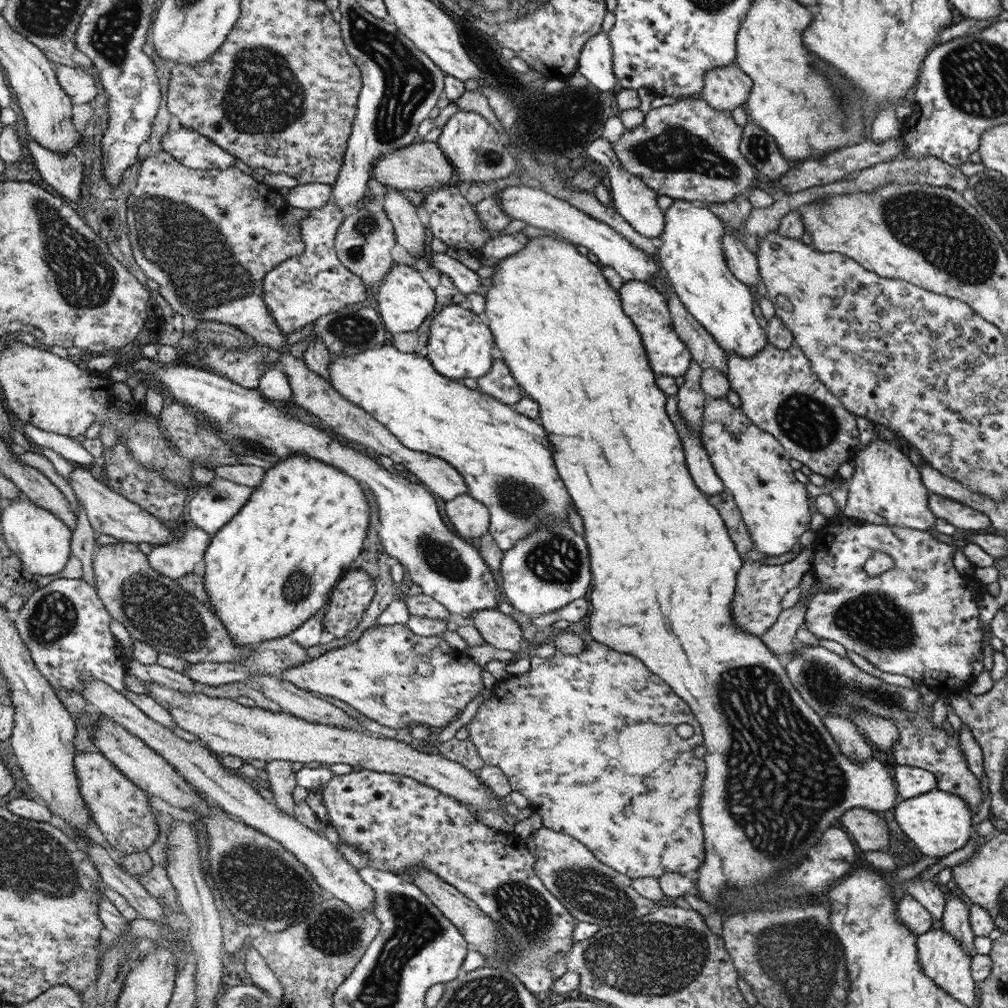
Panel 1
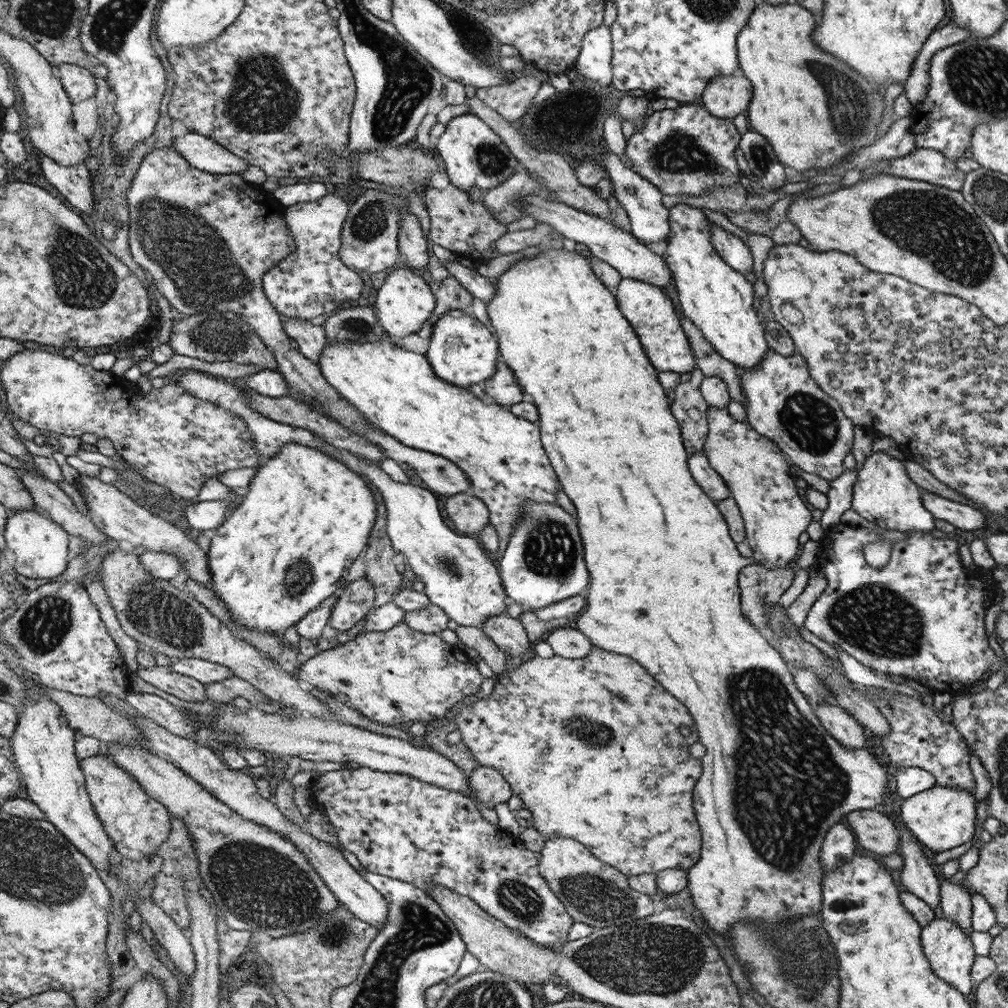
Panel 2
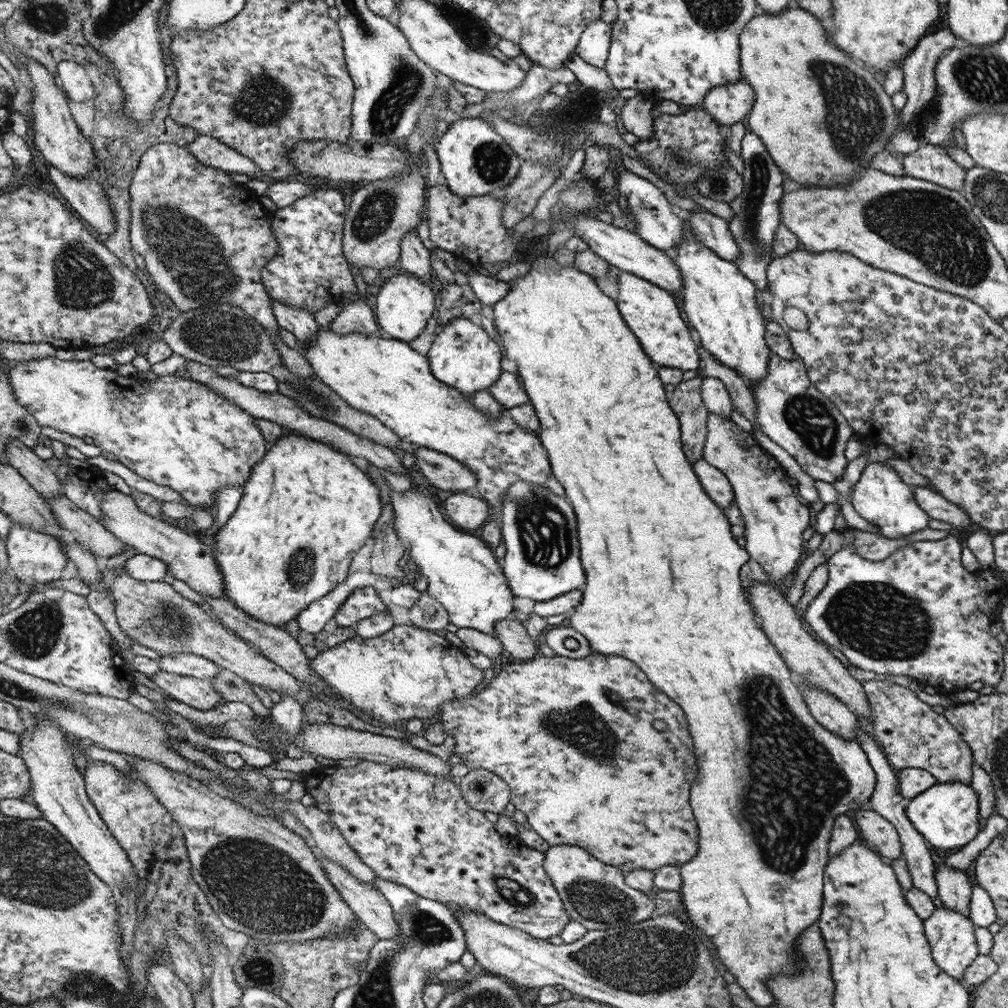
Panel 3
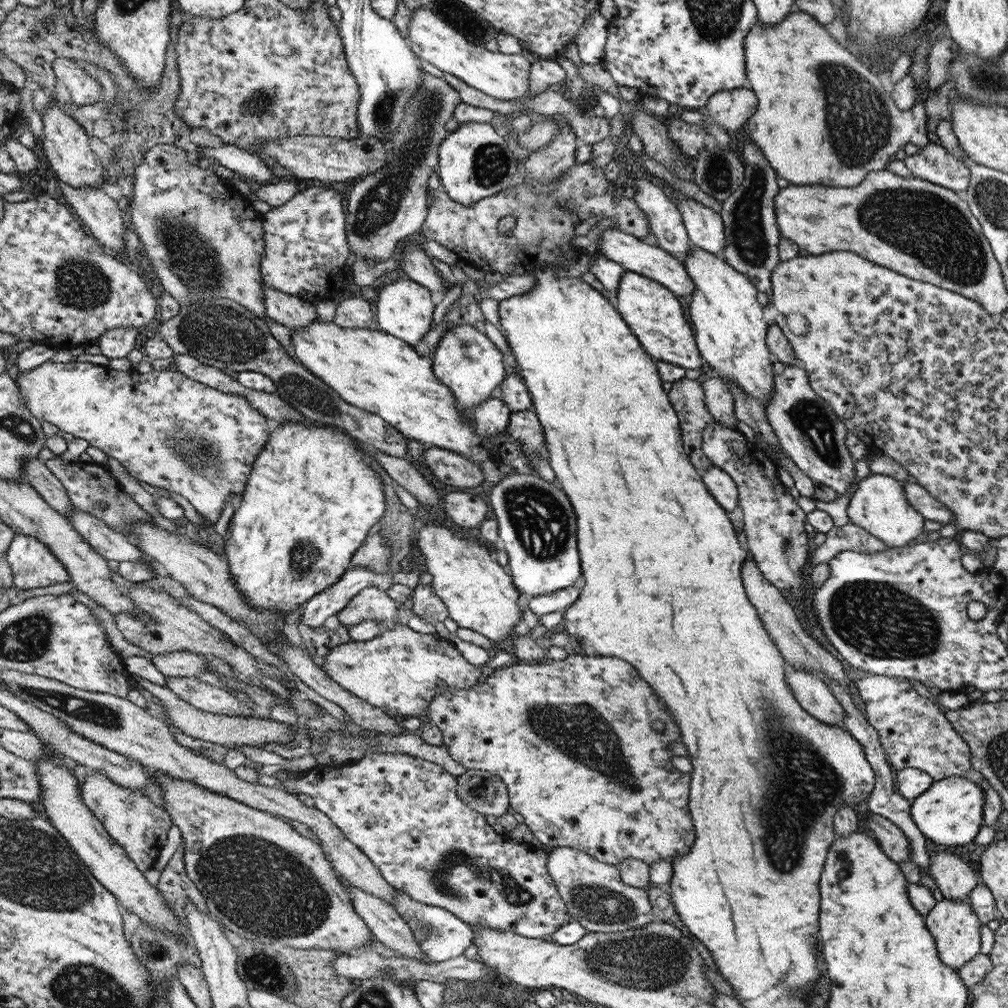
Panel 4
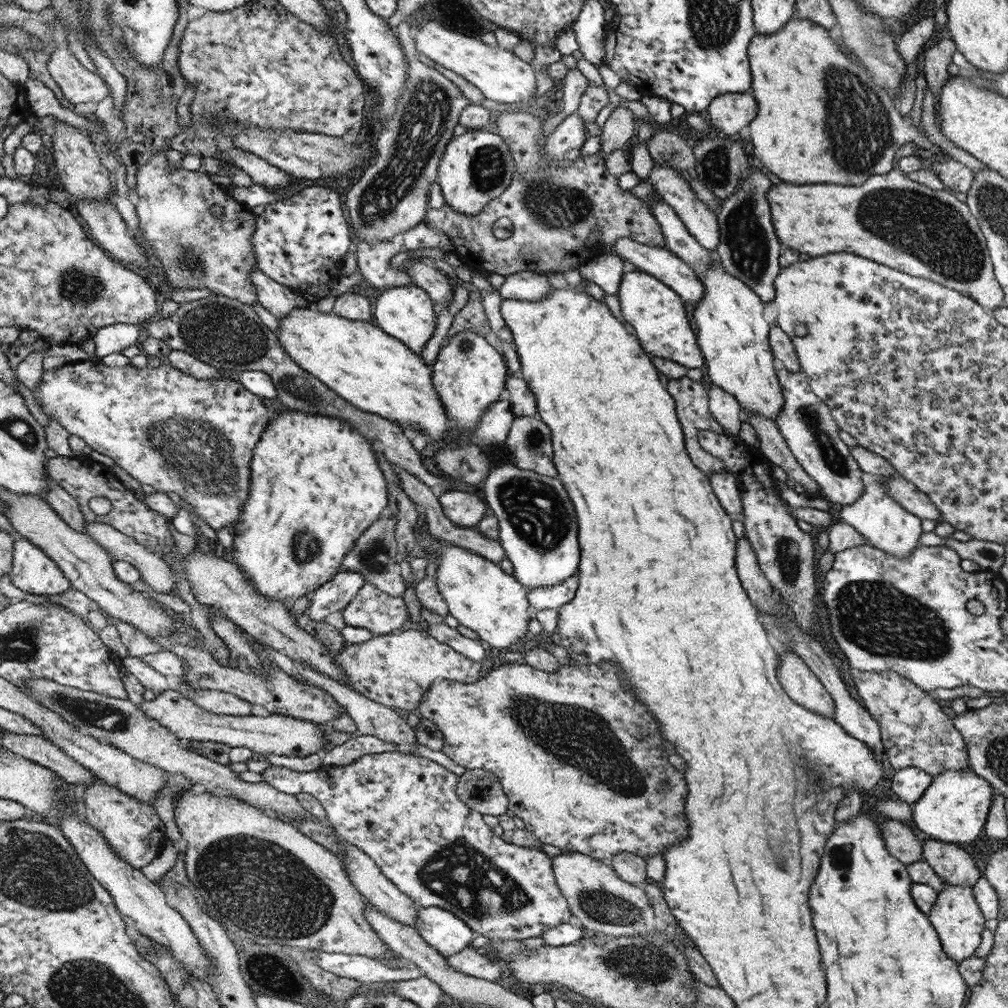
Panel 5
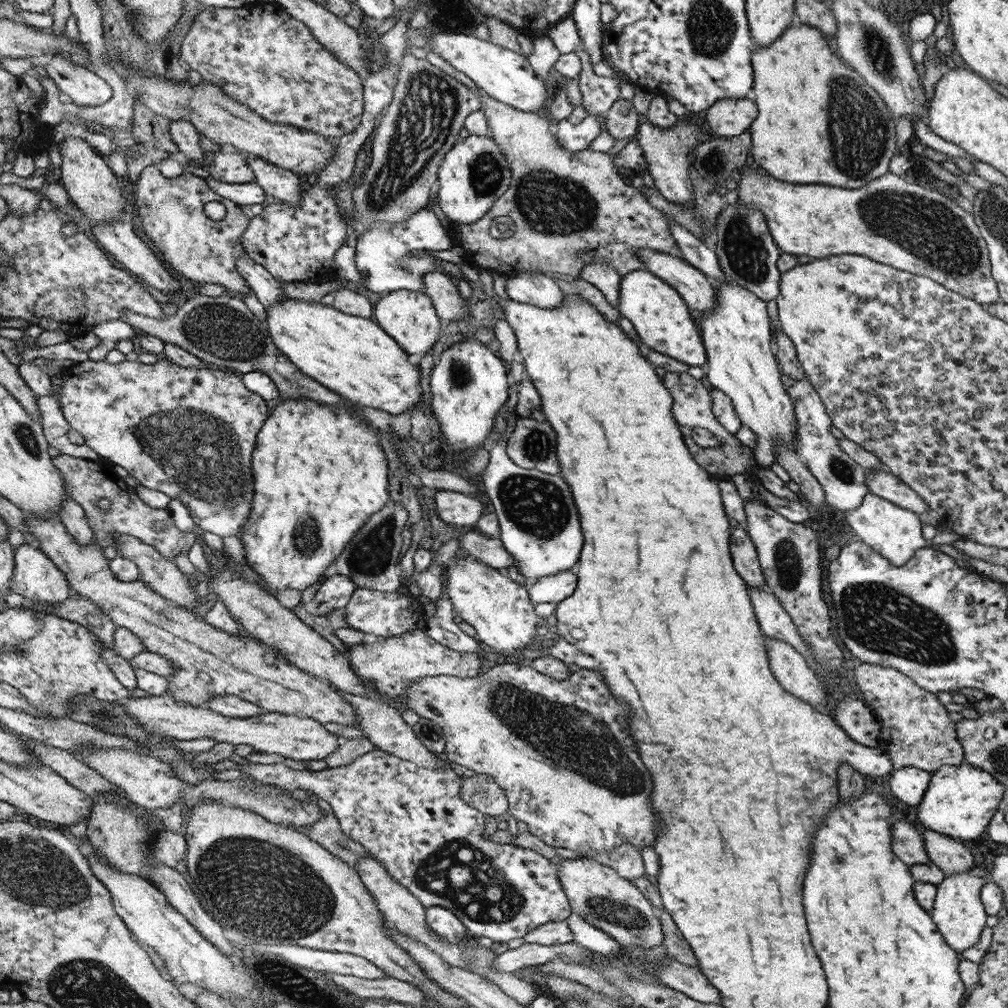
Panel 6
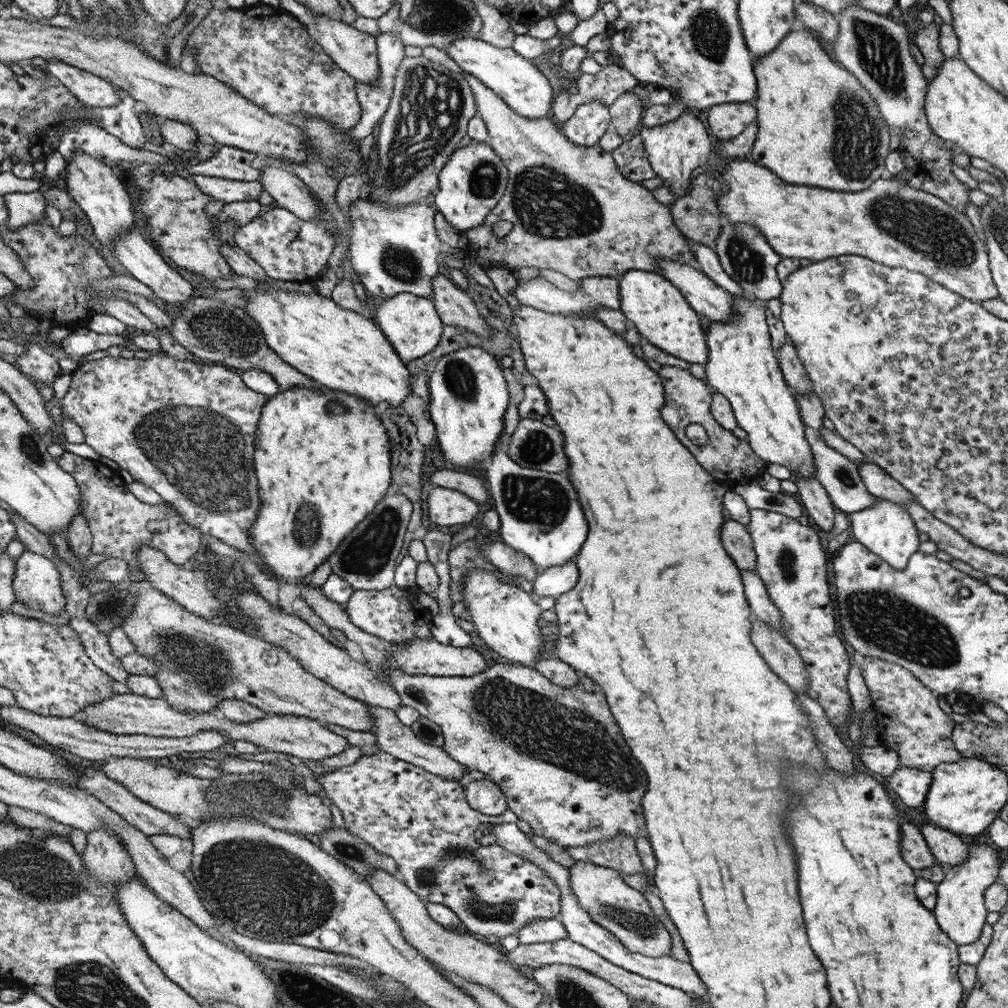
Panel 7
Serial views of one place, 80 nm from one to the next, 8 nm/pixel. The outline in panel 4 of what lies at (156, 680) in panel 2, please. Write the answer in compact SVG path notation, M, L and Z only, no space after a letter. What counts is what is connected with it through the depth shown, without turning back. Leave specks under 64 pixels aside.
M166 677L166 687L198 710L230 716L239 714L242 717L250 717L253 715L253 709L232 697L231 693L220 688L213 688L199 679L198 677Z

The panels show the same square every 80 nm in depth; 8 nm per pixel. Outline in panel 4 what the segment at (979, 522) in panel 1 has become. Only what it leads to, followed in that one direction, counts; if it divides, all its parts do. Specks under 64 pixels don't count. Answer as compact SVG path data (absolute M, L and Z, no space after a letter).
M908 481L903 483L906 498L909 503L928 520L934 520L942 525L953 522L953 512L934 498L918 482Z

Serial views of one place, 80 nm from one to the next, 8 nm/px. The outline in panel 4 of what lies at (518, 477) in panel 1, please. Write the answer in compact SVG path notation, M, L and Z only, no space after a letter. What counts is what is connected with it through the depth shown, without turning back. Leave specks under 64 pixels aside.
M318 319L313 320L308 326L301 326L292 331L291 345L294 347L294 354L314 376L331 386L348 404L380 416L408 439L418 440L426 446L457 452L474 464L482 465L480 470L484 473L484 480L481 485L486 492L490 492L507 474L536 474L529 465L529 456L525 455L525 446L510 436L507 430L494 436L478 434L471 415L458 412L454 393L438 380L430 357L418 355L414 346L405 340L382 331L372 331L370 328L343 328L333 321L324 323Z

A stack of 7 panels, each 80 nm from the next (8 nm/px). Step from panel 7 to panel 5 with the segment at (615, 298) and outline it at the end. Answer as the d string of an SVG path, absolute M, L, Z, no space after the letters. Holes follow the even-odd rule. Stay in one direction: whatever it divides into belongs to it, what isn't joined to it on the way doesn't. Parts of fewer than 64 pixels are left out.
M594 254L578 268L582 278L598 284L605 293L617 295L627 268L621 257ZM531 271L510 274L501 285L499 294L503 299L539 301L554 287L545 274Z

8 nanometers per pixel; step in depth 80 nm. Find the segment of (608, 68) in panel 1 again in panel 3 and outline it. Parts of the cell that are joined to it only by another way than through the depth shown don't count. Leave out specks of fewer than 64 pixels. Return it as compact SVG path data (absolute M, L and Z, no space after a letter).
M593 22L584 34L576 48L576 54L592 66L597 66L605 70L605 64L608 62L606 56L608 48L612 43L612 24L604 22Z

